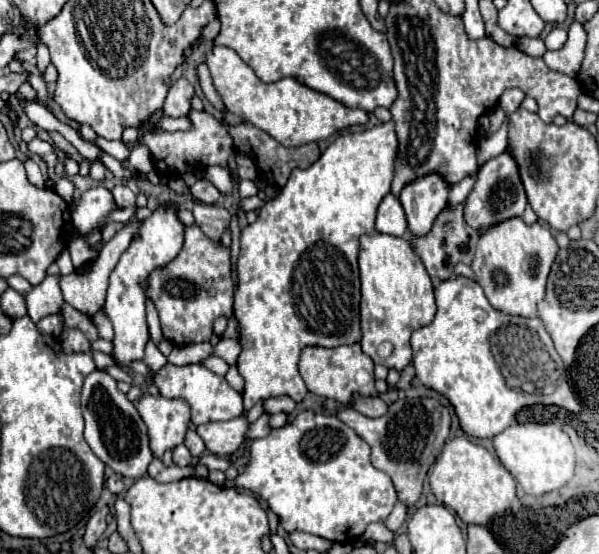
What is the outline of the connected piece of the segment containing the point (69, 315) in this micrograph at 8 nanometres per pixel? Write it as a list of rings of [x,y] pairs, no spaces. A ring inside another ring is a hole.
[[[67,302],[63,304],[63,322],[67,328],[77,328],[81,330],[89,342],[97,340],[97,328],[93,328],[93,322],[89,316],[85,316],[83,312],[75,310],[73,306],[69,306]]]

